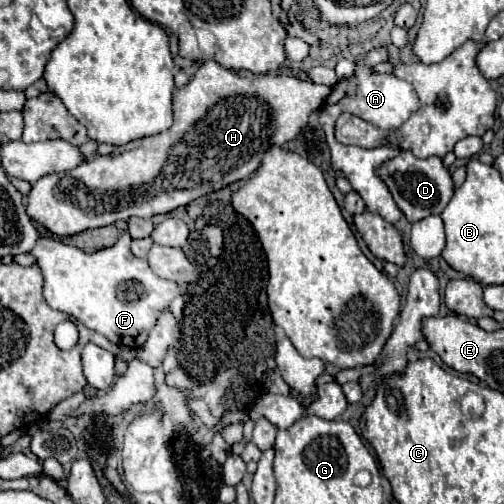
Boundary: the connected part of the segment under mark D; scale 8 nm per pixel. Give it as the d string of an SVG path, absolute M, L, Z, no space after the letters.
M403 150L391 162L387 162L387 164L383 164L379 168L379 176L389 186L397 206L401 208L401 212L405 214L405 218L411 224L419 222L419 220L423 220L427 216L441 214L445 210L445 206L449 204L451 196L455 194L455 184L453 184L451 172L443 166L441 158L437 158L437 156L419 160L419 158L415 158L411 154L411 150Z

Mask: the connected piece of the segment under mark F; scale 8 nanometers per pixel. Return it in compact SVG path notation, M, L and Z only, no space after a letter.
M125 231L111 248L87 254L75 246L41 236L31 254L43 272L45 300L51 308L71 314L113 344L139 348L147 342L159 312L179 294L179 286L155 276L145 258L131 254L129 244L131 236Z

